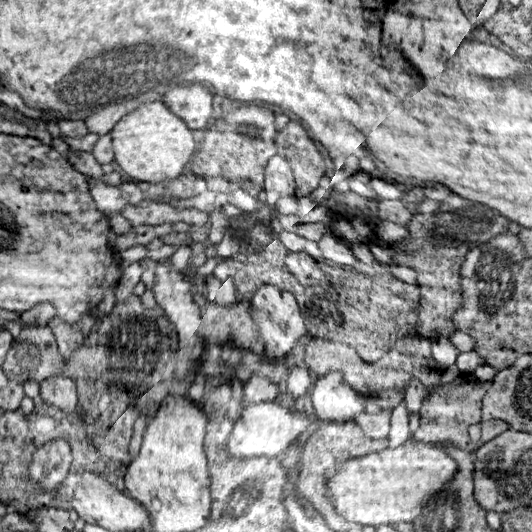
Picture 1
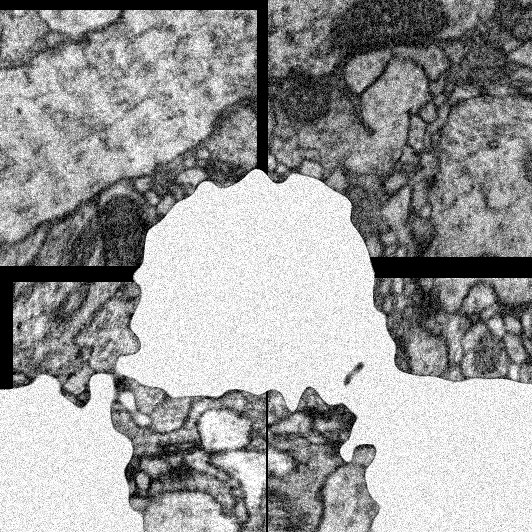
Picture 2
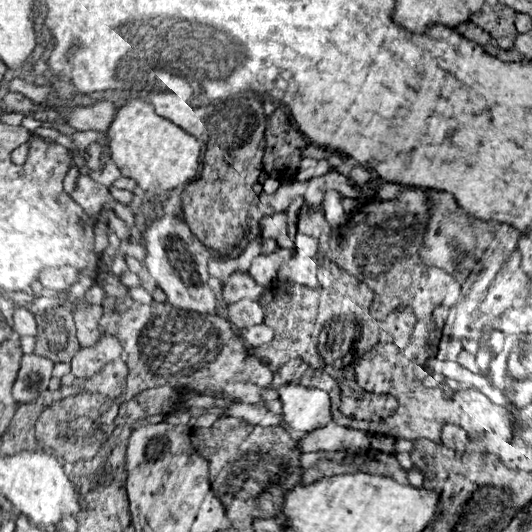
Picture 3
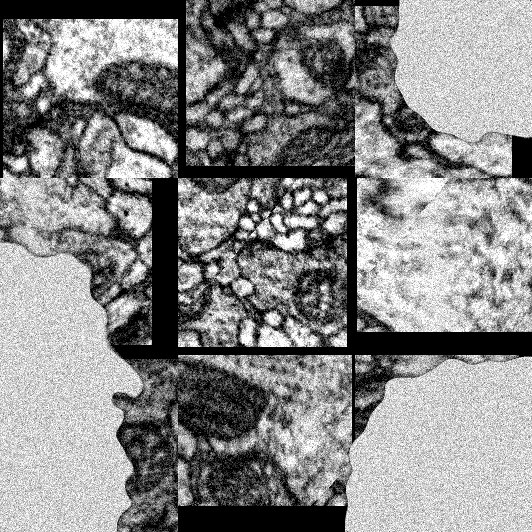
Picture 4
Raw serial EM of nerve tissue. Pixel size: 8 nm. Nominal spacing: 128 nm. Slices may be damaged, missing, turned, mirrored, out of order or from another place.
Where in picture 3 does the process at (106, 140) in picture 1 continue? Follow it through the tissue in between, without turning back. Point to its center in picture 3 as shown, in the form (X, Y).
(111, 174)

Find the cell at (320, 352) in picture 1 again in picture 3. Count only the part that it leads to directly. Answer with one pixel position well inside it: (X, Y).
(400, 371)

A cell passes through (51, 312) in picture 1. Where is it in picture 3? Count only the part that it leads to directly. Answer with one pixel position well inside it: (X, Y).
(55, 280)

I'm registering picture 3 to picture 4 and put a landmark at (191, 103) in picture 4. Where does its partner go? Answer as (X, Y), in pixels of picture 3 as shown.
(45, 259)

